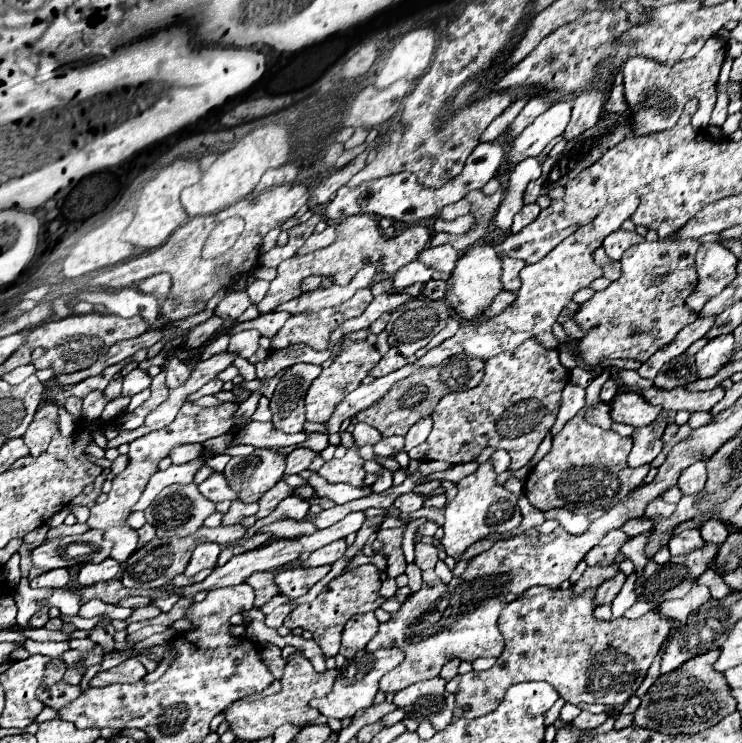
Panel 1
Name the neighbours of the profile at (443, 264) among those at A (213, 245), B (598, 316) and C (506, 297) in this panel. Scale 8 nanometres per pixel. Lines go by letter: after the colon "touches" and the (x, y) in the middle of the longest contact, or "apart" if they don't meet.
A: apart
B: apart
C: apart

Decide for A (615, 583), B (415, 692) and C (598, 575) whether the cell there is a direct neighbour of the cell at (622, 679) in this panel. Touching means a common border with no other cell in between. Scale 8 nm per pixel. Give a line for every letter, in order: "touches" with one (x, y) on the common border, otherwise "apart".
A: touches (593, 598)
B: touches (453, 696)
C: touches (580, 594)

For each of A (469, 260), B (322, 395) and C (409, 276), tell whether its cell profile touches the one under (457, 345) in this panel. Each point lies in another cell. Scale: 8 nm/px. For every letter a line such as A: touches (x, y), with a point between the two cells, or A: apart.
A: touches (470, 321)
B: touches (341, 401)
C: apart

